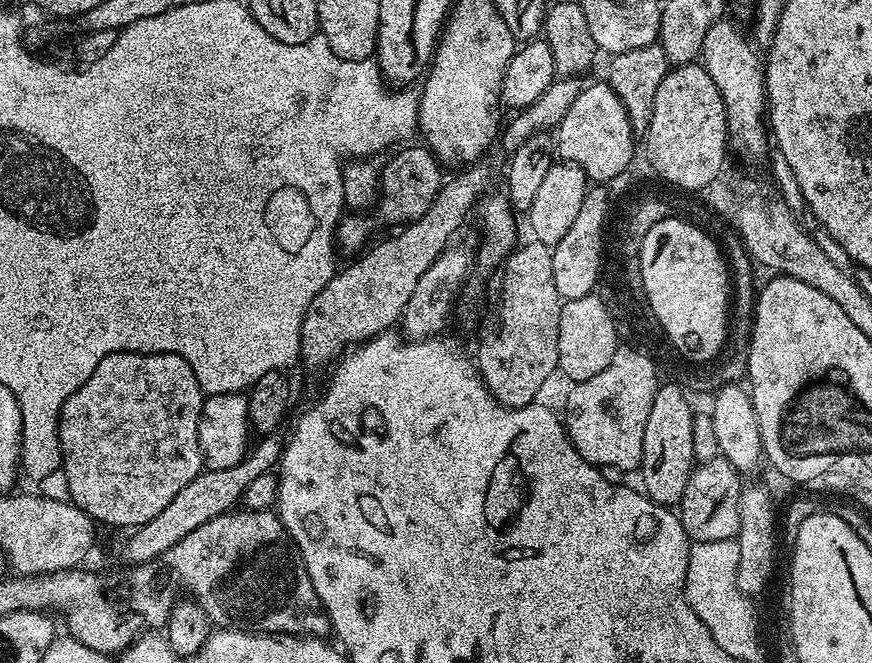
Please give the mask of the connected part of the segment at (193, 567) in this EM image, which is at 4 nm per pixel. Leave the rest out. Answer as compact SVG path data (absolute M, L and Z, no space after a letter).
M233 510L222 513L218 518L210 518L210 522L198 526L198 530L190 530L190 534L186 534L186 538L182 538L182 542L178 542L170 551L164 553L162 564L165 564L165 566L172 571L172 576L178 583L184 584L185 590L193 596L189 597L191 597L199 607L204 609L204 613L208 615L208 619L213 625L243 626L245 629L254 632L263 632L265 634L307 634L312 638L324 638L329 635L330 625L328 618L324 615L316 599L316 591L312 588L312 583L310 582L307 572L301 570L294 561L284 524L280 521L280 517L275 511Z

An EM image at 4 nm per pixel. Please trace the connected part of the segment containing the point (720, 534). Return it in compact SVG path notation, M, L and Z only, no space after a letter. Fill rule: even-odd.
M717 458L693 467L686 490L678 505L678 515L692 542L736 540L739 534L739 508L742 493L741 473L728 460Z

